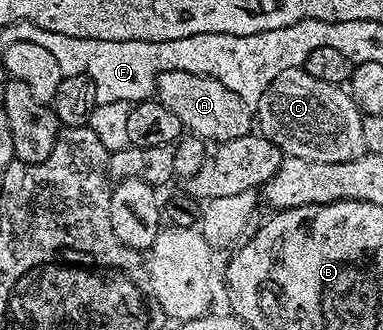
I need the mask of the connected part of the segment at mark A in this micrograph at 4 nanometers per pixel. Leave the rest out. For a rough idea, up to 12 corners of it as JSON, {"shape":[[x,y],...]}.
{"shape":[[166,71],[154,97],[205,142],[253,132],[253,110],[212,77]]}

